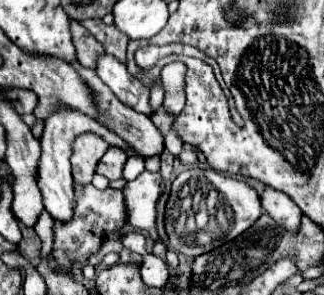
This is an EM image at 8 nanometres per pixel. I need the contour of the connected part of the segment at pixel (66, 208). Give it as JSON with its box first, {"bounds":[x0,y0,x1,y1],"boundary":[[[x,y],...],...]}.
{"bounds":[37,108,135,222],"boundary":[[[59,108],[55,110],[47,120],[45,120],[45,130],[41,136],[41,160],[39,160],[39,180],[37,186],[41,188],[43,194],[43,202],[45,202],[45,210],[51,214],[51,218],[55,222],[69,222],[73,218],[73,208],[75,208],[75,194],[73,194],[73,176],[71,176],[71,166],[69,166],[69,158],[71,158],[71,144],[73,140],[83,134],[83,132],[93,132],[99,134],[103,140],[109,142],[109,146],[127,150],[127,154],[135,154],[135,150],[131,150],[131,146],[115,136],[111,130],[105,130],[103,124],[99,124],[97,120],[75,112],[75,110],[67,110],[67,108]]]}

